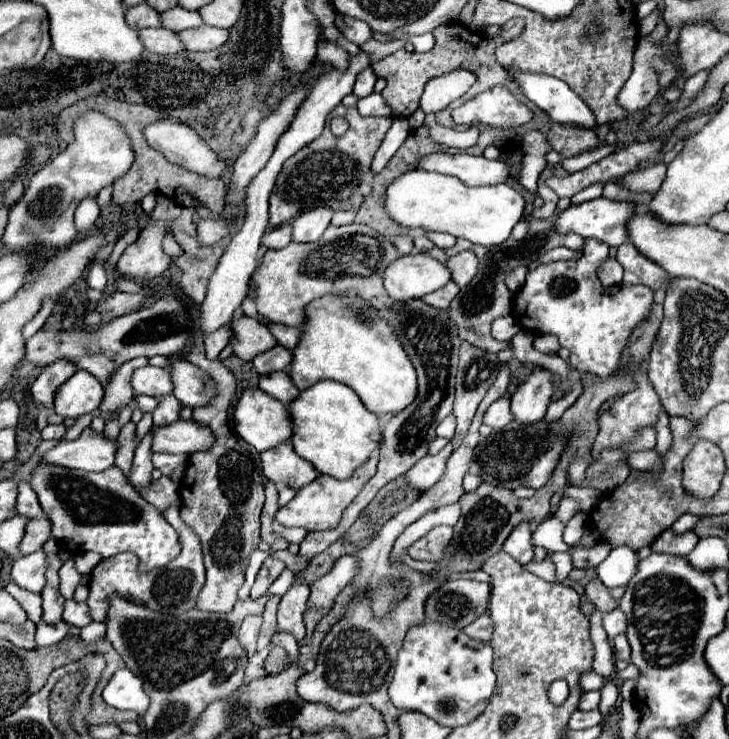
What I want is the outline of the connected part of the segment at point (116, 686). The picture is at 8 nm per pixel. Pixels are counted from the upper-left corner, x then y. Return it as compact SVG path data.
M128 668L118 670L112 680L108 682L108 686L102 692L102 698L106 704L118 708L118 710L132 710L138 716L144 716L150 698L146 696L144 688L142 688L142 680L138 680L138 676L134 676Z

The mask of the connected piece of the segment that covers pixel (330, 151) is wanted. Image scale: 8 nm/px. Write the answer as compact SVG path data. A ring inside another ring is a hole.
M338 104L338 108L334 108L326 118L324 132L314 142L306 144L306 148L300 148L292 158L284 162L274 192L270 194L270 228L286 224L292 218L296 218L300 212L306 212L310 208L326 206L330 200L348 200L362 180L364 162L366 162L366 176L372 174L370 170L372 158L380 148L390 124L392 124L390 118L382 118L382 116L364 118L356 110L356 106L346 108ZM332 116L344 116L350 124L346 134L340 138L336 138L330 132Z

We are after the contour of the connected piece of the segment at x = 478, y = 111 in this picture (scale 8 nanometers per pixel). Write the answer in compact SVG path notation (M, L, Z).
M494 86L476 98L468 100L460 108L452 110L456 124L488 124L488 126L522 126L532 120L532 110L524 106L504 86Z

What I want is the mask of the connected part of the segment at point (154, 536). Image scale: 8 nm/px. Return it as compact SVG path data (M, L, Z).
M40 462L32 470L30 486L36 496L40 496L40 506L52 522L54 540L62 542L70 552L74 552L74 544L98 552L104 558L132 552L148 572L150 568L166 566L180 552L178 532L174 532L166 518L138 494L120 468L82 472Z

